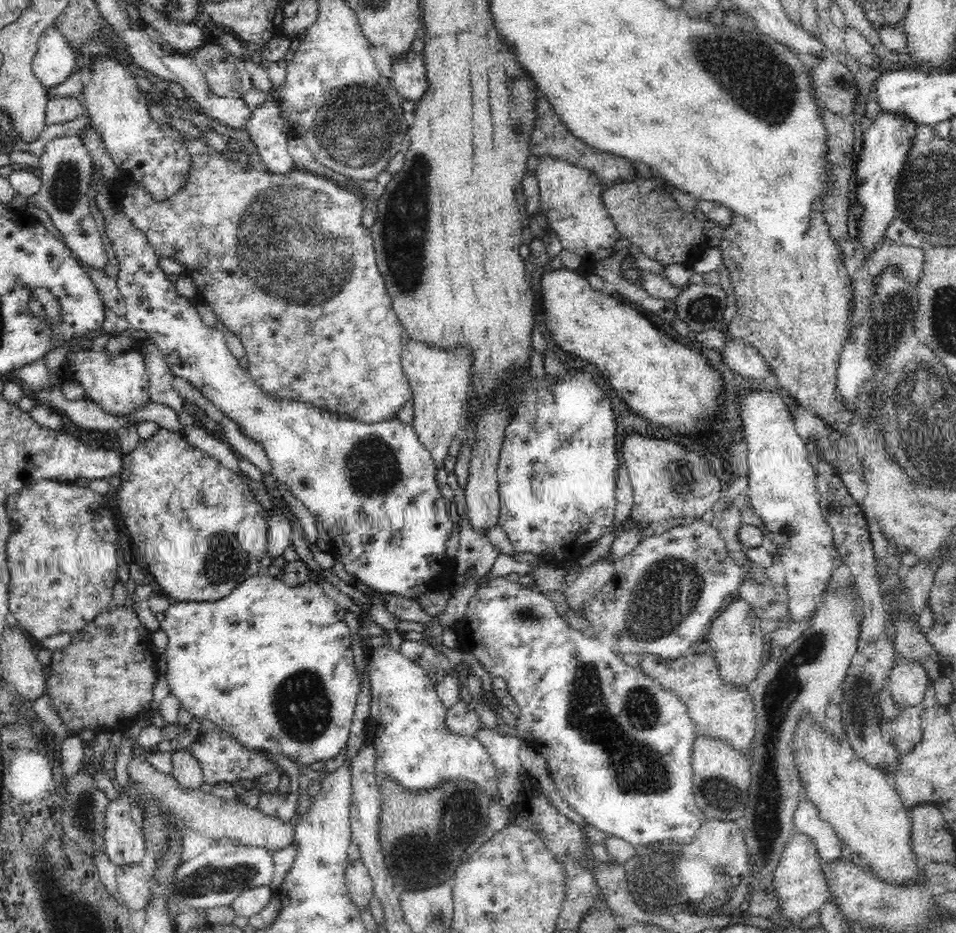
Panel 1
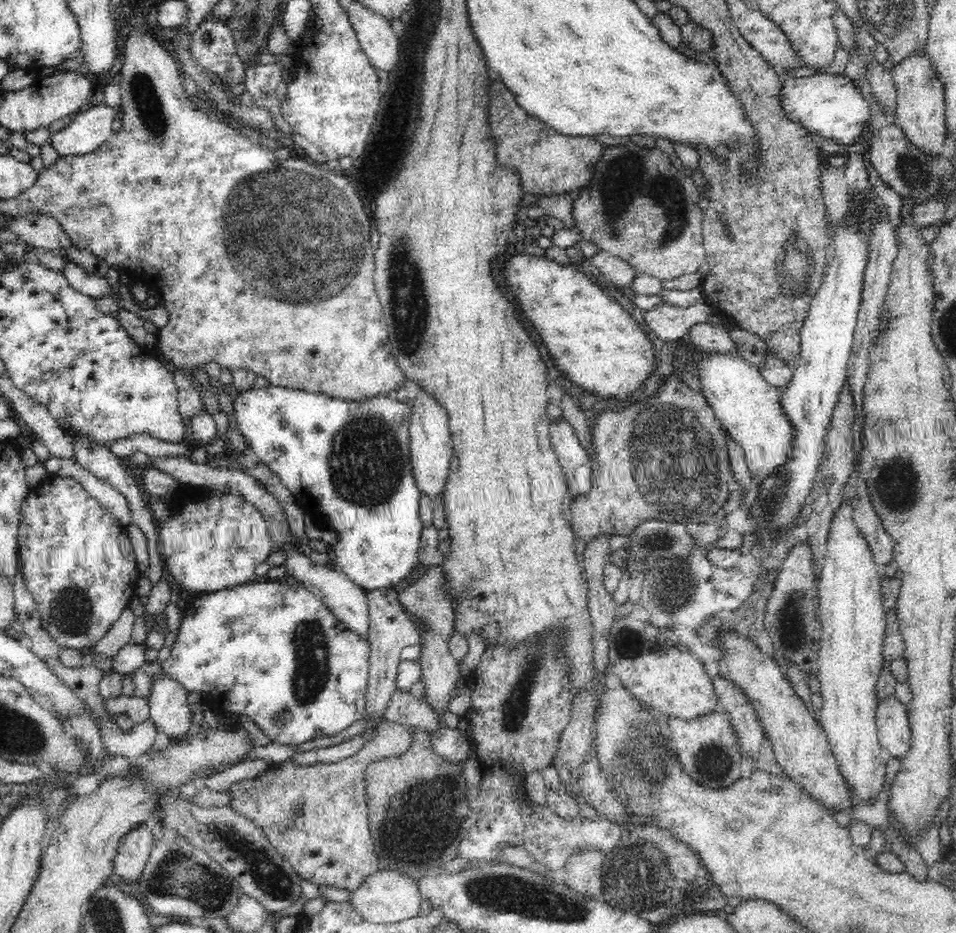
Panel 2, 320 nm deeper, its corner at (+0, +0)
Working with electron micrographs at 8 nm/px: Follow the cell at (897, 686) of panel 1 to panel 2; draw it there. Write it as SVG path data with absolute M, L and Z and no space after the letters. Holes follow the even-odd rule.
M893 695L877 705L876 717L879 743L889 756L903 759L911 748L909 709Z

